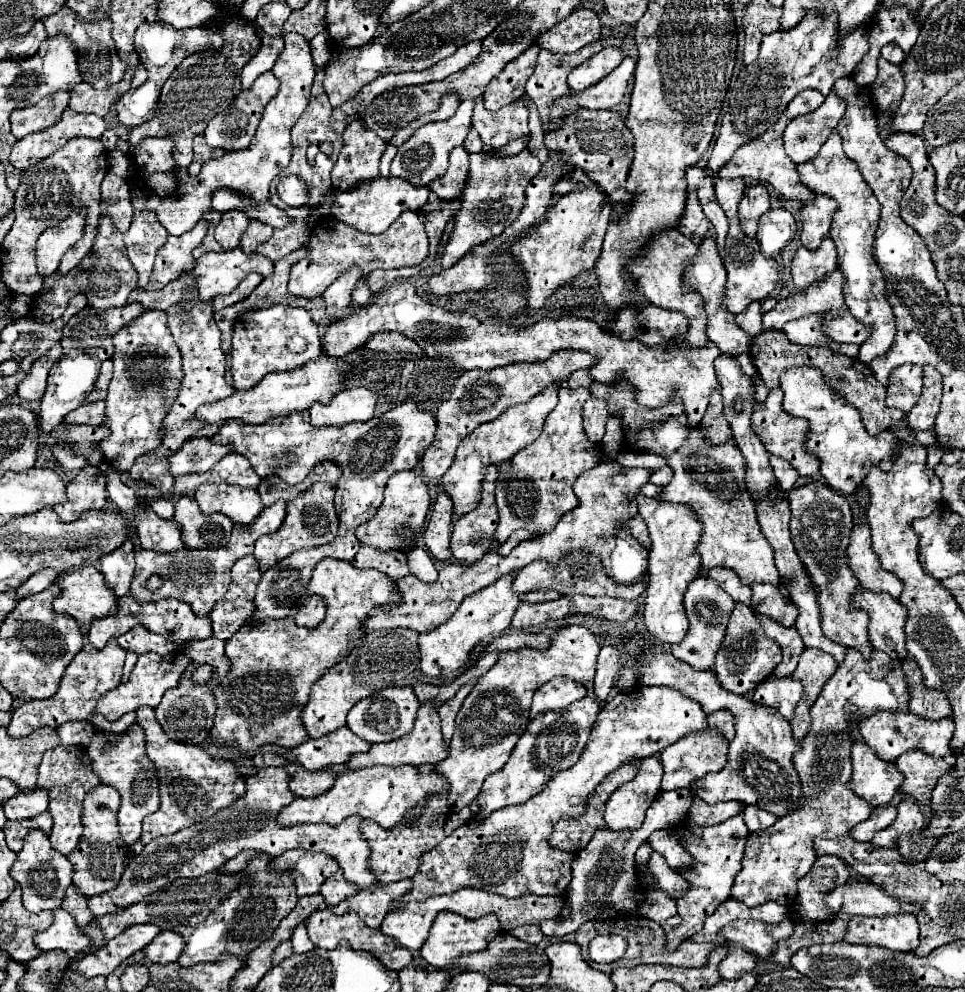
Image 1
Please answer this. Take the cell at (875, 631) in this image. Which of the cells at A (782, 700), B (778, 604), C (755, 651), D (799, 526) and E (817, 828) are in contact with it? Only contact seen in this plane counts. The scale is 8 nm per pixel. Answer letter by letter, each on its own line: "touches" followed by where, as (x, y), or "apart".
A: apart
B: apart
C: apart
D: touches (866, 612)
E: touches (886, 654)

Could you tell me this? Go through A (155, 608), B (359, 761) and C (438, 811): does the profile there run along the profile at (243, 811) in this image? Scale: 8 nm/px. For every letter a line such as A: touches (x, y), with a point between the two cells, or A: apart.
A: apart
B: apart
C: touches (370, 851)

